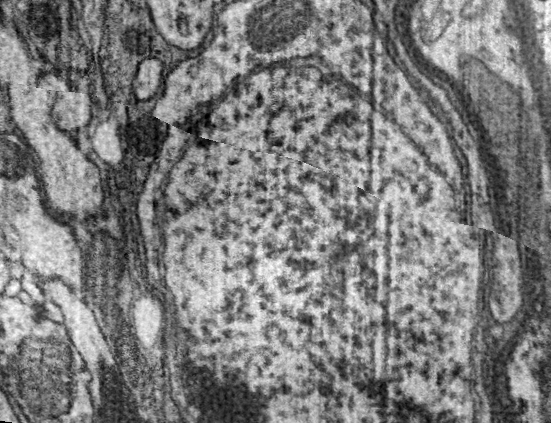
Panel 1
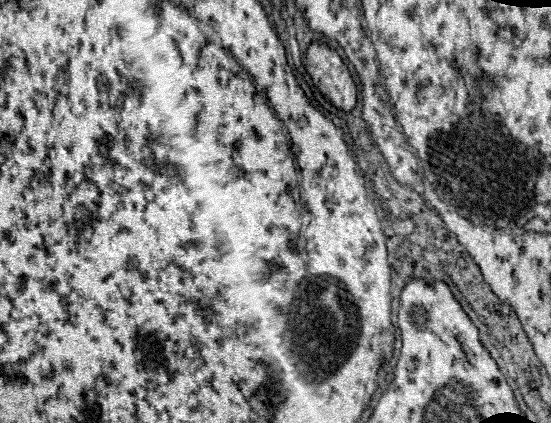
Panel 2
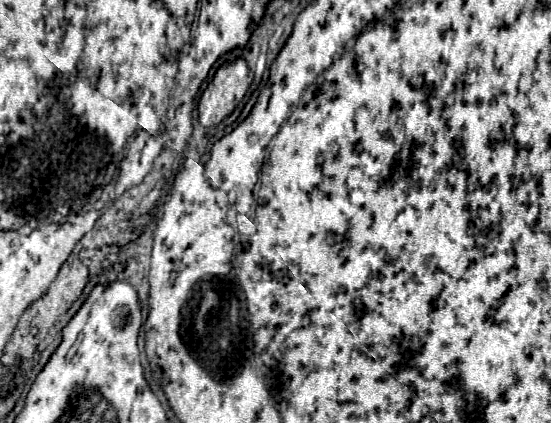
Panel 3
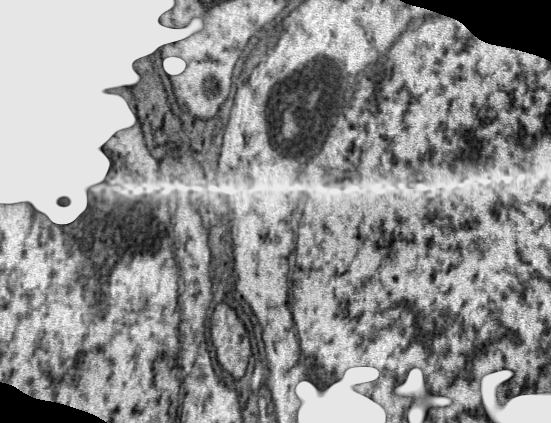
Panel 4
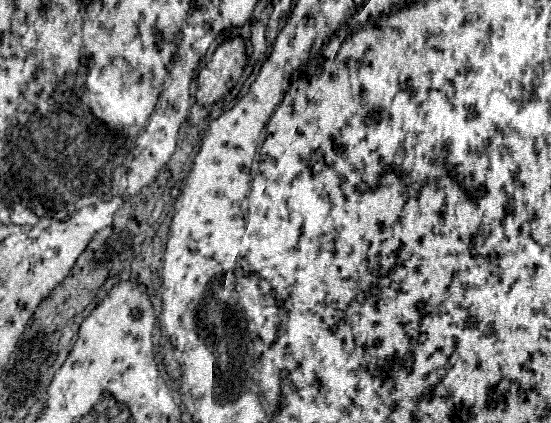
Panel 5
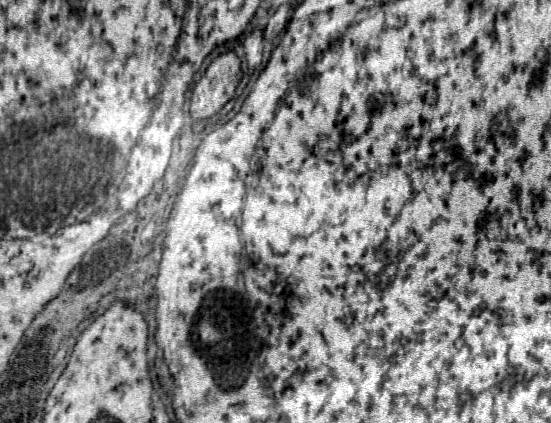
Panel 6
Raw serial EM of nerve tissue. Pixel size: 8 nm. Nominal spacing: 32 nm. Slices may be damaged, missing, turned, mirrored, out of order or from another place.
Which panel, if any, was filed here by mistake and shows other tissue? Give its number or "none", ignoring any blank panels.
1

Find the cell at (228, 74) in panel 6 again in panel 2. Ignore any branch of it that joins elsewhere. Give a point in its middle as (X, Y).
(324, 67)

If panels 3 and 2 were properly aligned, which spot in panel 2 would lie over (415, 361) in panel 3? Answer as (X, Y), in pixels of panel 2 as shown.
(147, 360)

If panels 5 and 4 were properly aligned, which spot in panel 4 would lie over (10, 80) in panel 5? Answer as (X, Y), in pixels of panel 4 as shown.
(33, 265)

